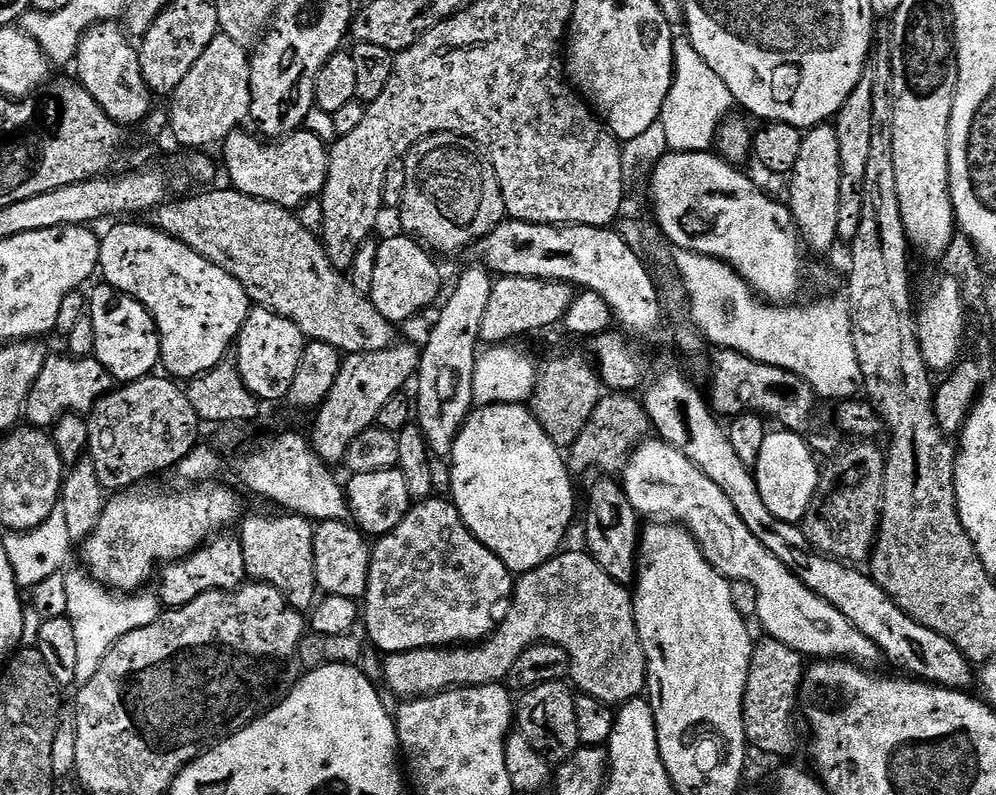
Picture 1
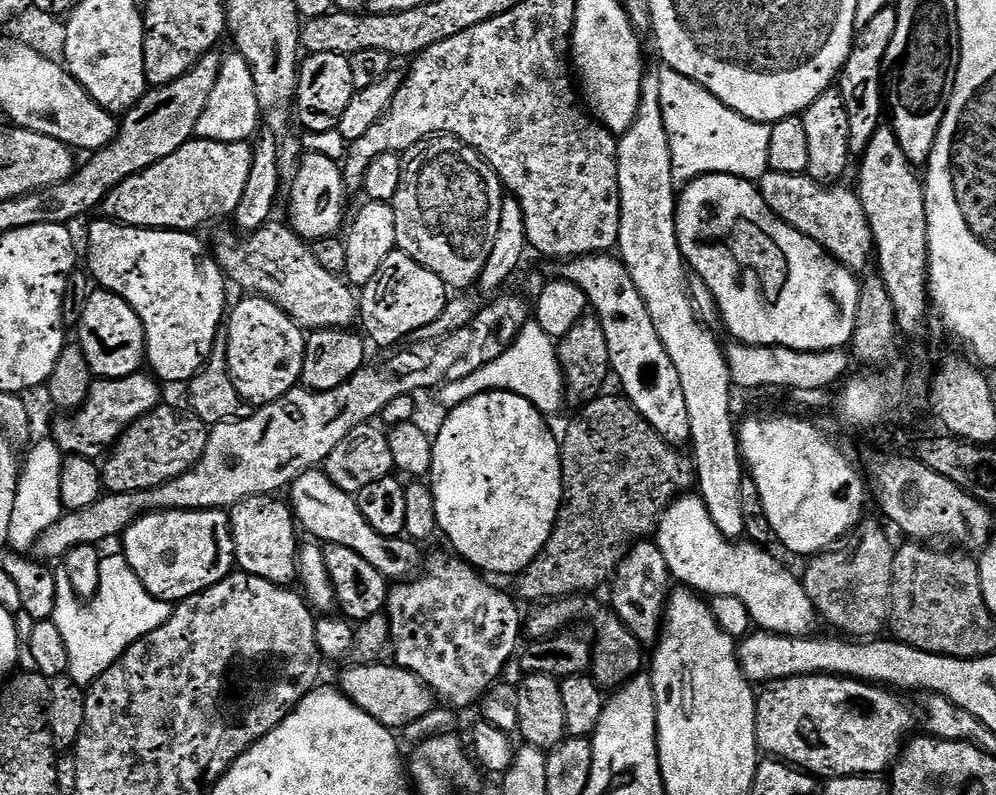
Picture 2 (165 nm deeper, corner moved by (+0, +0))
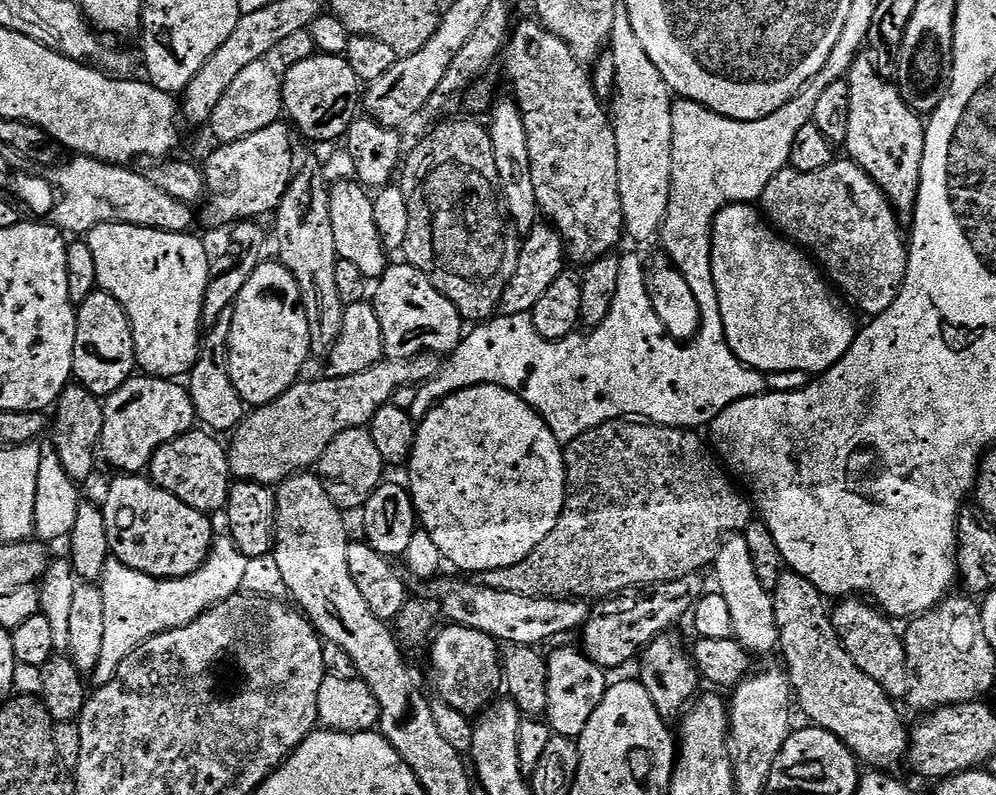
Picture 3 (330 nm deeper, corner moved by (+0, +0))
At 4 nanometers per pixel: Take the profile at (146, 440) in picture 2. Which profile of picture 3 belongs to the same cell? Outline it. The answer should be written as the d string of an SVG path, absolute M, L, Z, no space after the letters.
M193 430L166 442L154 454L148 463L146 472L153 484L162 490L174 494L186 506L205 514L216 514L216 511L227 509L229 489L234 477L228 465L228 449L208 430Z

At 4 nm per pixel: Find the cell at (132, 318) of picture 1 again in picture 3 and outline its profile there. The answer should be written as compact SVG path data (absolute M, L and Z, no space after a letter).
M95 290L76 308L76 337L72 363L75 383L81 384L96 396L107 398L127 380L131 380L137 368L132 327L124 307L110 293Z

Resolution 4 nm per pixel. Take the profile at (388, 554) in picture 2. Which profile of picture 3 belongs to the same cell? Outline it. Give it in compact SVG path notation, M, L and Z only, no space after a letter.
M436 578L427 585L431 599L438 605L439 611L449 617L451 623L461 624L467 628L478 630L482 634L490 634L504 646L544 646L547 640L555 636L564 636L567 632L575 633L583 629L588 620L589 605L582 600L547 600L546 598L526 598L526 594L510 594L506 590L490 590L478 582L467 584L464 580L442 580Z

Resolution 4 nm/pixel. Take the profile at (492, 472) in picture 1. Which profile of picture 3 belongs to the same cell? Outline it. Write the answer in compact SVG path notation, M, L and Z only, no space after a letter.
M479 384L473 388L464 388L461 392L455 392L454 395L441 400L435 408L429 410L423 420L419 421L412 454L406 461L407 468L406 487L409 494L412 495L412 505L416 507L419 527L430 534L430 538L441 551L443 559L449 565L452 563L454 567L461 568L464 572L479 574L522 562L522 558L526 558L526 554L530 554L530 550L534 550L534 546L538 546L538 542L542 542L542 538L546 538L546 534L550 534L550 530L554 530L564 509L566 473L561 441L557 440L548 423L529 404L522 402L522 398L518 398L518 394L514 394L502 386Z

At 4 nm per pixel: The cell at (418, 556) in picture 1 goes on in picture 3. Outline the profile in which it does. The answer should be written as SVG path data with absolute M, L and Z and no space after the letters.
M449 623L447 627L441 627L430 641L432 680L445 705L472 718L492 704L501 691L502 648L490 634L482 634L461 624Z

